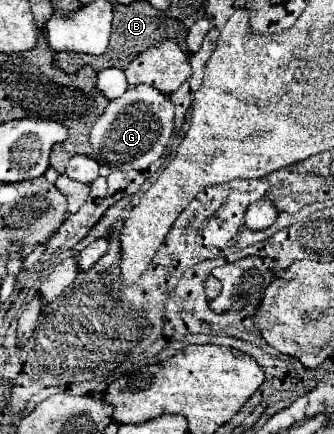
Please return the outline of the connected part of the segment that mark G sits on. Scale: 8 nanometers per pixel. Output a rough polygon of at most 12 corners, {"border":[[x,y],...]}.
{"border":[[140,84],[90,130],[92,156],[144,170],[172,134],[174,104]]}

